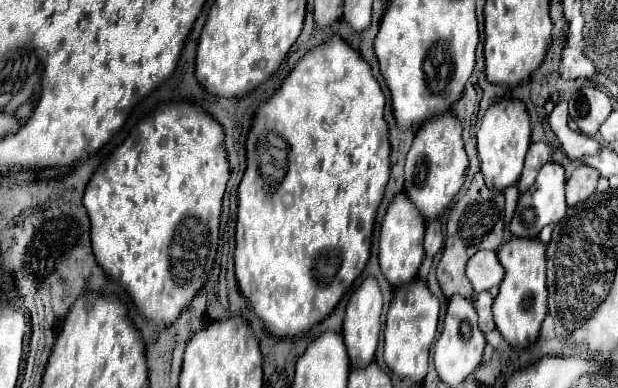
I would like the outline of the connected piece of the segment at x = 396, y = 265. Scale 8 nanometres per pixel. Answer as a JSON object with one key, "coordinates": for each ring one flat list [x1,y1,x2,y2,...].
{"coordinates":[[397,193,387,207,379,231,379,265,381,265,381,273,391,285,395,287,405,285,417,277,417,269,425,255,423,239,421,239,423,233,425,233,425,219,419,217,419,211,415,211,415,205,407,199,405,193]]}

